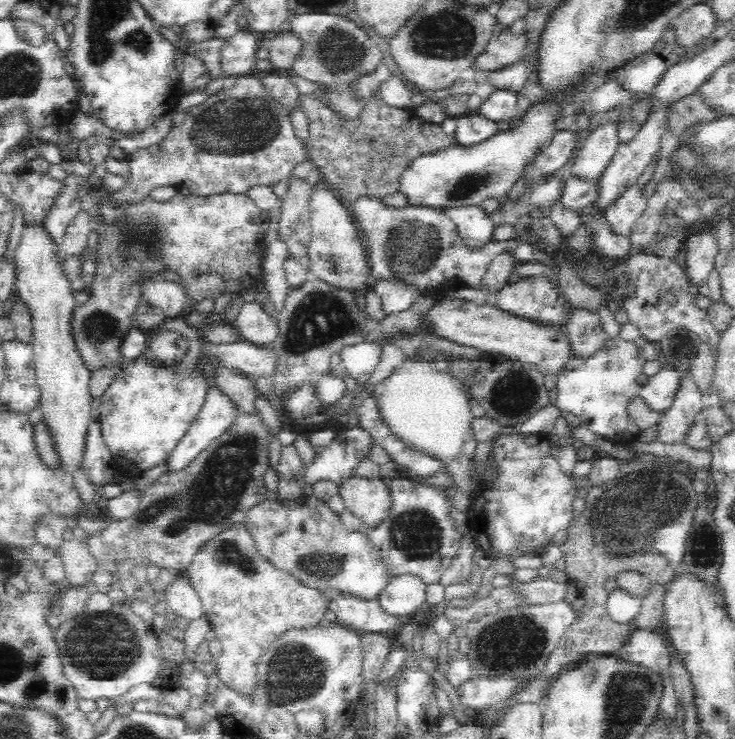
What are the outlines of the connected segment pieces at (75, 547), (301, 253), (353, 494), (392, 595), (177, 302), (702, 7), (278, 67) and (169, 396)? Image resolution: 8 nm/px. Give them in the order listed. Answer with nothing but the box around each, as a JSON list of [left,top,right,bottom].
[[58,539,102,587],[278,178,313,263],[339,477,392,530],[378,575,426,616],[143,279,187,319],[672,3,717,49],[267,31,302,72],[98,356,209,474]]

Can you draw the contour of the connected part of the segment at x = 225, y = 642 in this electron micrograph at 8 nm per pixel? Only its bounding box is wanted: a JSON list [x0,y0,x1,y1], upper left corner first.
[182,523,332,698]

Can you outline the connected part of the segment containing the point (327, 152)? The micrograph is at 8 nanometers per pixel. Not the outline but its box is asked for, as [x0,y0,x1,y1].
[299,92,455,209]

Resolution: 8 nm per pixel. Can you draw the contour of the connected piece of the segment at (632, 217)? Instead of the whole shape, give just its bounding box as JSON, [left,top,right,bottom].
[605,182,647,238]

